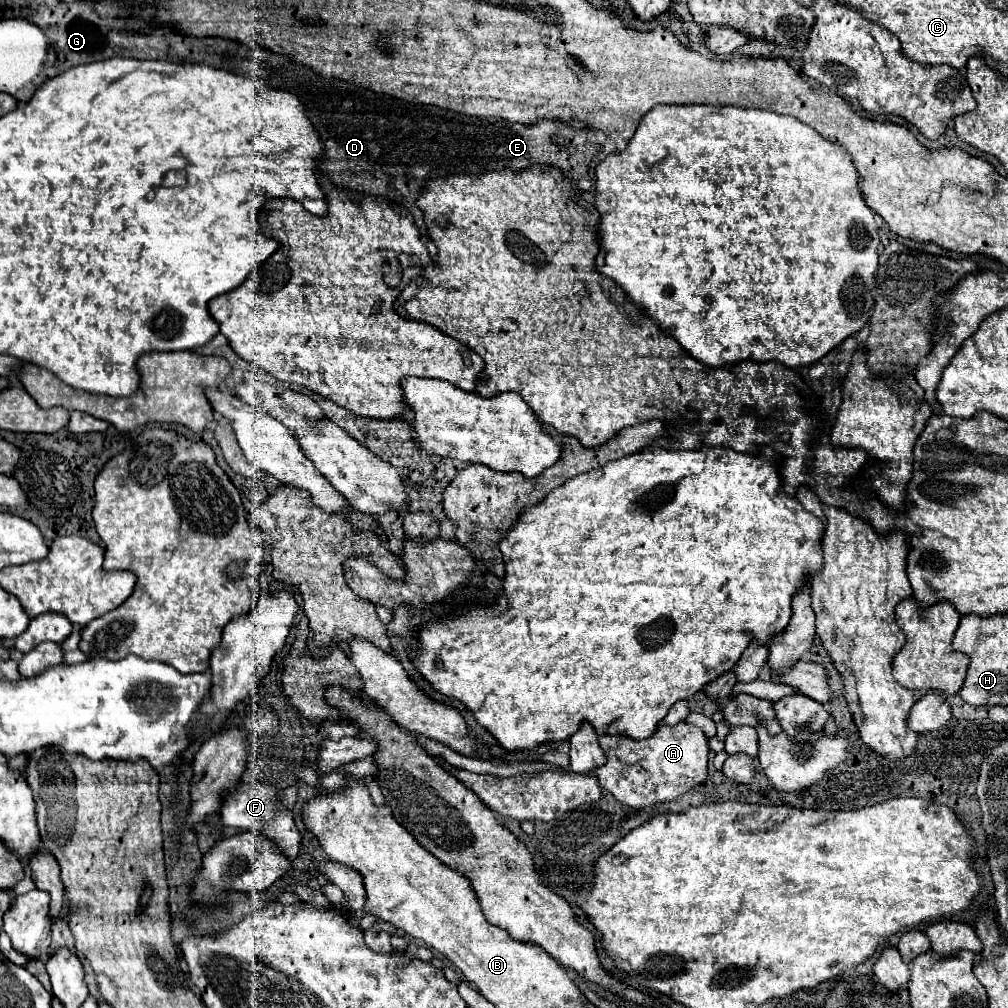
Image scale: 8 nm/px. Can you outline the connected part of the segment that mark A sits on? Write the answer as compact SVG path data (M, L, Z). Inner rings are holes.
M680 722L676 726L662 724L658 726L656 734L646 740L632 740L628 736L600 736L600 746L608 758L608 762L600 768L596 768L596 776L600 780L600 786L608 790L618 802L630 806L630 808L646 808L656 802L670 802L676 800L680 794L688 792L694 786L700 786L708 780L708 738L704 732L696 726L690 726L686 722Z

